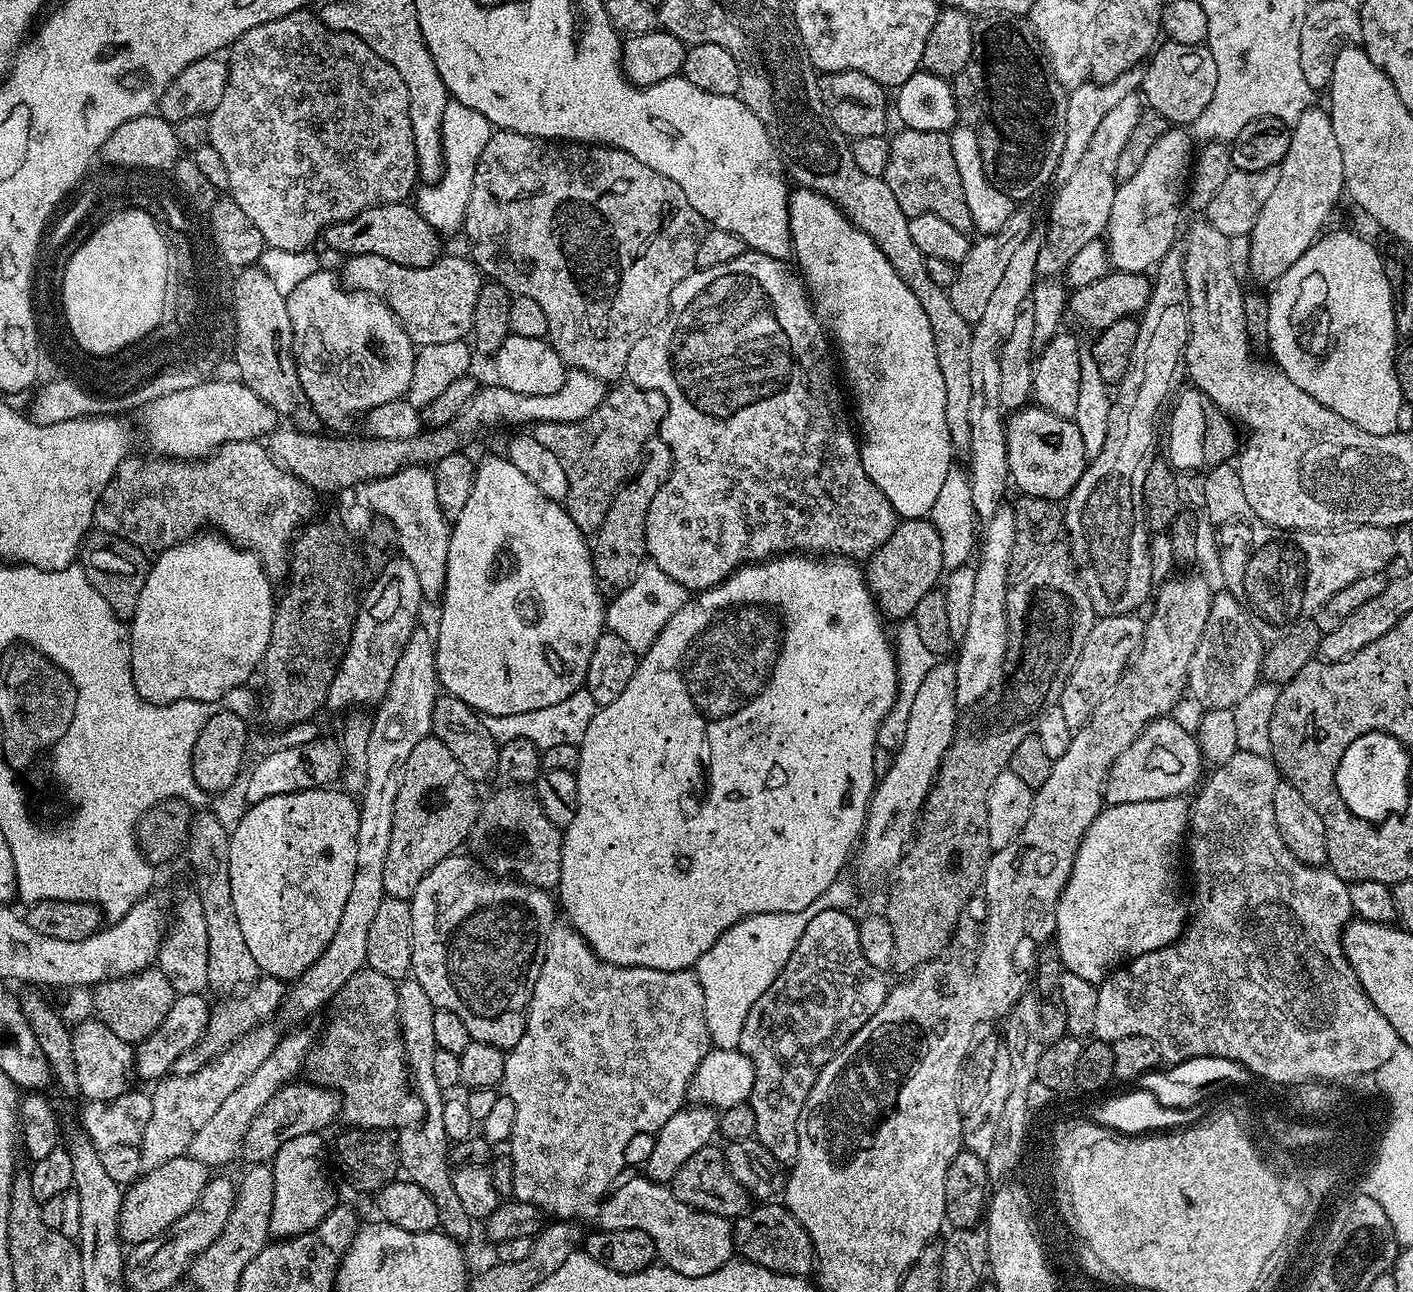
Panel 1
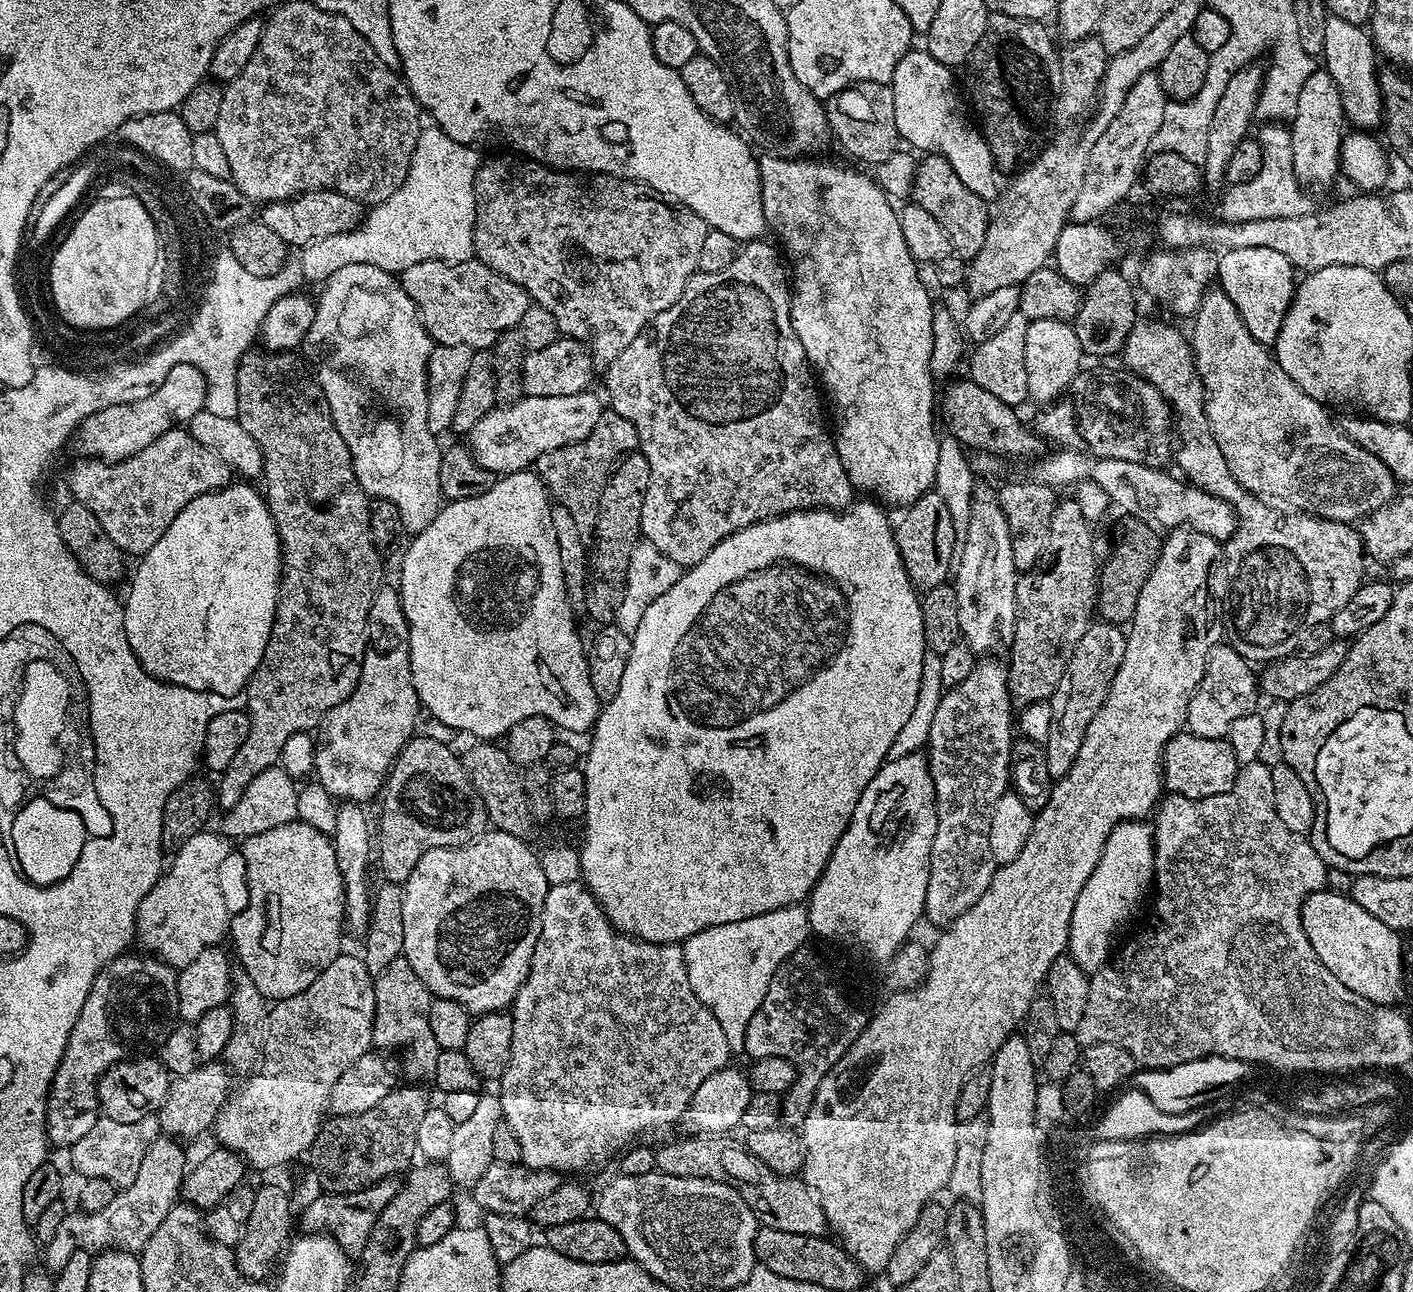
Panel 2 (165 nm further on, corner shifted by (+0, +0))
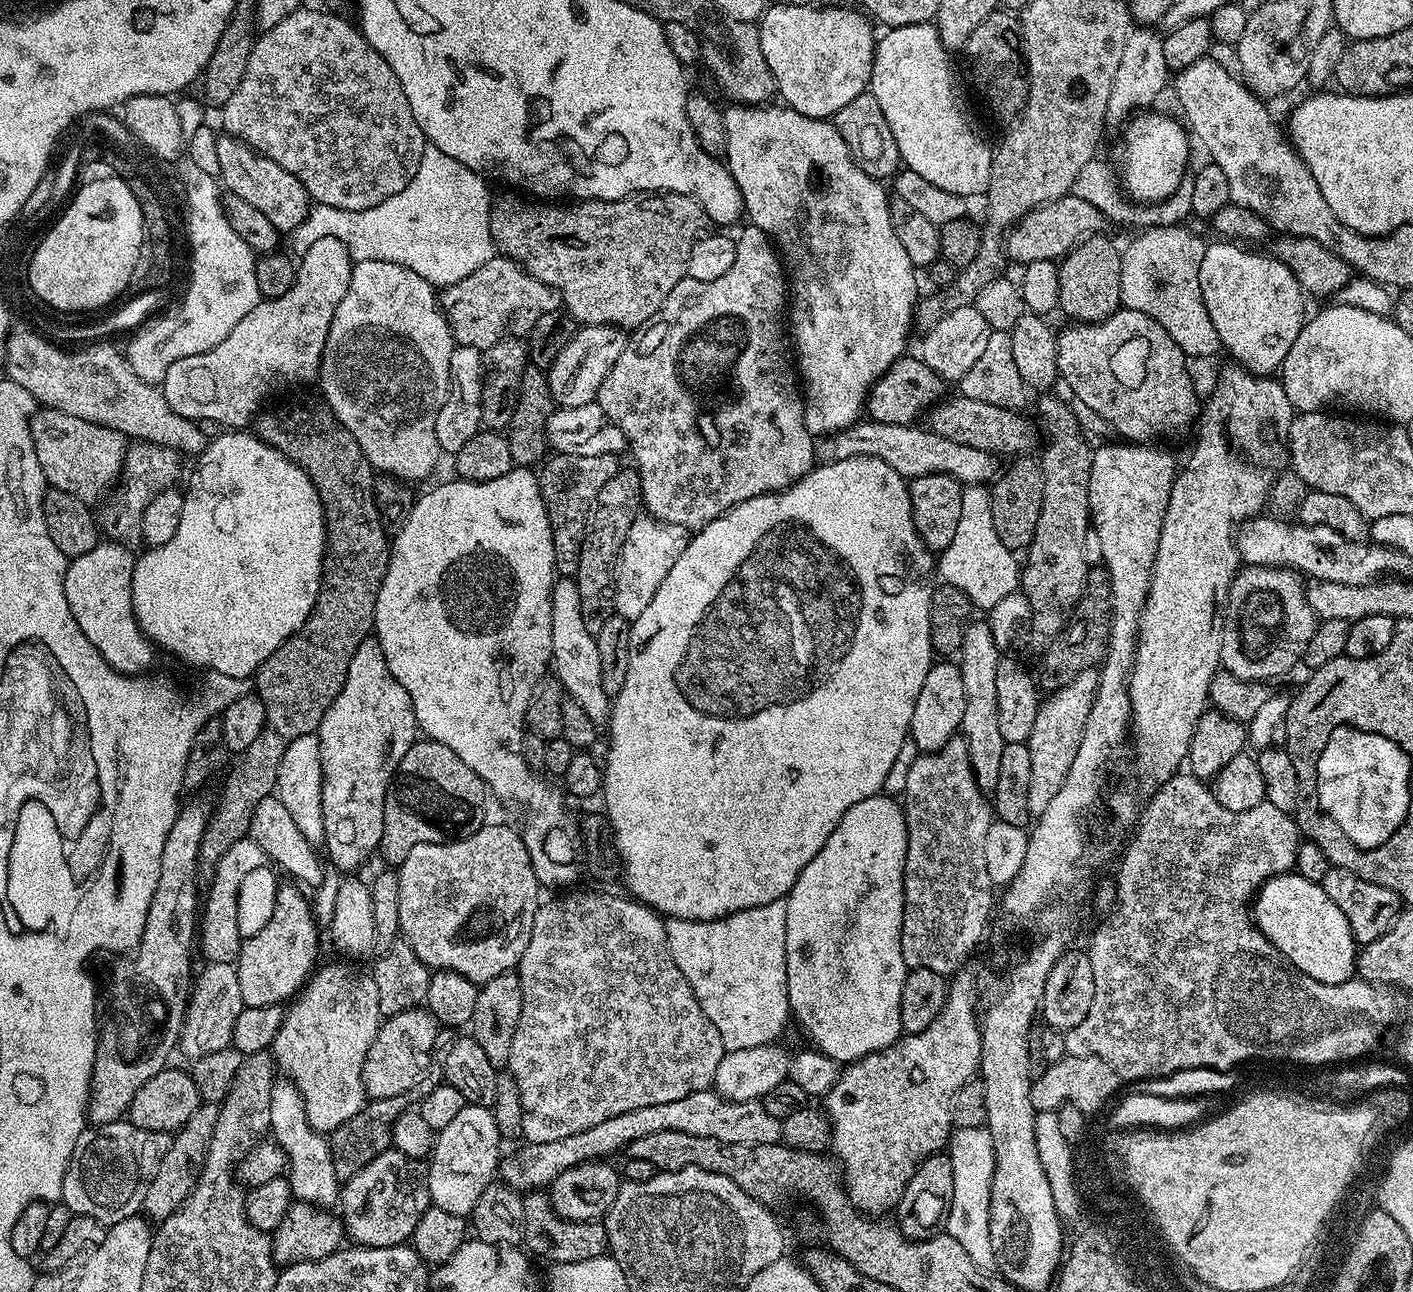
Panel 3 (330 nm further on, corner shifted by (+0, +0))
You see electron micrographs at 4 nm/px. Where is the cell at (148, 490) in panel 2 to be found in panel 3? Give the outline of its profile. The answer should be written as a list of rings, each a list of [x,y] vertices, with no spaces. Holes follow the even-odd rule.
[[[41,407],[32,416],[30,434],[47,487],[72,492],[89,506],[95,505],[95,500],[103,497],[124,471],[126,438],[120,432],[74,418],[74,414],[62,414],[62,410]]]

